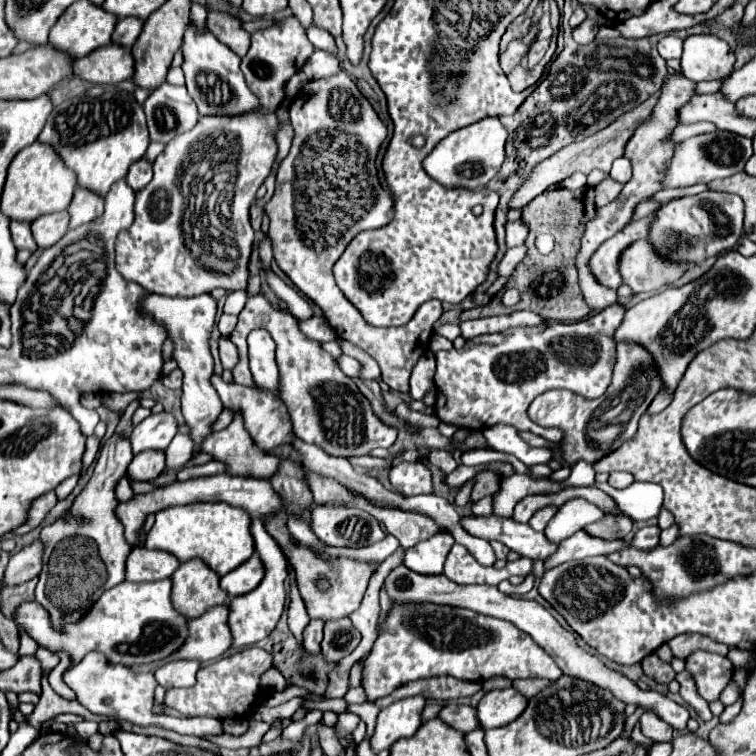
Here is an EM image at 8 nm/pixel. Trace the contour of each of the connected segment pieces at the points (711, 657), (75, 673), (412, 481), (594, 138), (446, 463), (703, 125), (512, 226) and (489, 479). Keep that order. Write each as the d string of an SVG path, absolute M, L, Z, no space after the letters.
M696 650L686 658L686 672L692 674L698 694L706 702L716 702L734 676L734 668L728 658L706 650Z
M86 654L86 658L70 668L64 674L64 682L76 692L78 702L88 708L92 714L112 716L118 720L128 720L136 726L162 726L166 730L174 730L178 734L192 736L218 736L222 734L222 722L216 718L174 718L174 716L158 716L154 714L154 682L152 674L134 674L128 666L118 666L102 658L102 654Z
M400 462L394 464L388 472L388 480L394 486L396 492L402 496L414 496L414 494L432 494L434 492L434 482L432 482L432 472L430 468L420 462Z
M658 94L650 96L646 102L642 102L640 106L632 108L630 112L624 112L620 118L616 118L610 126L606 126L604 130L588 136L586 140L580 140L580 142L574 142L574 144L568 144L566 148L558 150L556 154L552 154L550 158L538 162L530 176L524 180L524 184L514 192L514 196L510 198L510 208L522 208L526 206L532 198L536 198L538 194L542 194L548 186L556 184L556 182L562 182L566 180L568 176L572 176L574 172L582 172L582 174L590 174L592 170L602 170L608 174L610 172L610 164L614 158L622 156L624 154L624 144L626 144L626 138L630 138L630 134L634 132L636 126L640 126L648 116L650 116L650 110L654 106L654 102L658 100Z
M428 448L428 464L432 466L438 466L440 470L444 470L446 474L450 474L452 470L456 470L456 460L452 458L452 454L448 450L442 450L442 448Z
M700 122L700 124L690 124L690 126L676 126L670 134L672 140L680 142L680 140L686 140L690 136L696 136L696 134L706 134L706 132L714 132L716 126L710 124L710 122Z
M520 220L506 224L506 246L508 248L514 248L514 246L524 244L526 234L528 234L528 230L526 230L524 222L520 222Z
M482 472L476 476L476 484L472 490L472 500L480 500L484 496L492 496L498 490L500 478L494 472Z

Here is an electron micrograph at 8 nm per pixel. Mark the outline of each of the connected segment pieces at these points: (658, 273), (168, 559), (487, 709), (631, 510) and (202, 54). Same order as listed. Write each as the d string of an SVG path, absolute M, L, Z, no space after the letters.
M638 240L624 248L620 252L618 268L622 282L630 286L634 294L660 290L688 270L688 266L662 266L662 262L654 258L654 252L646 240Z
M134 548L126 560L126 580L128 582L156 582L170 578L180 562L162 550Z
M514 688L492 690L482 696L476 706L476 718L482 730L492 730L514 722L526 708L526 698L520 696Z
M598 482L593 486L610 494L620 510L636 522L656 518L662 508L662 488L652 482L634 482L624 490L612 488L608 482Z
M194 24L186 26L184 42L180 48L184 56L184 76L188 84L188 94L194 98L198 112L206 114L244 114L246 110L260 108L258 98L248 90L242 70L240 70L240 56L232 52L224 42L220 42L208 28L198 30Z

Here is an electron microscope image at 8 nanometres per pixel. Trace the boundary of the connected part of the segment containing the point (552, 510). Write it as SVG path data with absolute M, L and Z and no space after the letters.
M550 504L550 506L546 506L546 508L540 508L540 510L530 518L528 524L530 524L536 532L544 532L546 524L550 522L550 518L552 518L556 512L558 512L558 506L554 506L554 504Z

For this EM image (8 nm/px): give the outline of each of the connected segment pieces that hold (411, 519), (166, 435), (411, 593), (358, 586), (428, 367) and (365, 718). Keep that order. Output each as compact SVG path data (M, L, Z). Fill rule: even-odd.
M360 494L354 496L354 502L356 502L354 504L356 508L362 508L362 510L374 514L374 518L378 518L382 524L386 524L386 532L394 534L402 548L412 548L418 540L426 540L432 534L436 534L438 530L442 530L442 526L438 526L434 520L430 520L418 512L402 512L402 510L394 510L394 508L374 506L366 498L362 500Z
M168 412L150 414L146 420L134 426L130 434L134 454L144 450L164 450L176 436L176 418Z
M404 564L394 568L388 578L384 580L384 588L386 594L390 596L392 602L396 604L408 604L408 602L430 602L430 604L444 604L444 606L458 606L458 608L468 608L474 610L478 614L486 614L486 616L494 616L494 618L502 618L502 620L510 620L514 622L520 630L528 632L552 658L554 662L560 666L560 670L566 676L572 678L580 678L586 682L596 684L598 688L604 688L608 692L614 694L614 698L622 700L624 704L634 704L640 708L646 708L648 712L654 712L658 718L662 718L664 722L668 722L674 730L684 730L686 722L688 722L688 712L684 706L676 704L674 700L670 700L668 696L654 692L654 690L642 690L638 688L630 678L626 678L622 672L608 668L604 662L600 662L594 654L588 654L586 650L582 650L574 638L572 632L564 630L558 620L538 602L530 602L530 600L522 600L522 598L514 598L510 594L500 592L496 586L458 586L454 582L448 582L448 578L444 574L434 574L434 576L424 576L424 574L416 574L414 570L406 568Z
M264 518L264 522L266 522L266 528L268 528L268 534L274 536L274 540L286 552L292 568L296 570L298 588L300 588L300 594L306 602L308 616L312 620L324 620L324 622L340 620L340 618L348 618L354 610L358 610L360 600L364 596L364 590L368 586L368 580L370 580L372 572L376 570L376 566L370 566L370 564L364 564L364 562L352 560L352 558L318 558L310 548L292 544L292 536L286 528L286 520L282 520L282 518ZM318 578L330 578L332 586L326 594L320 594L316 590L316 580Z
M430 350L424 353L424 356L418 360L418 364L412 370L410 376L410 396L414 400L422 400L430 390L432 390L432 376L436 371L436 359Z
M372 702L363 704L349 704L348 712L354 713L366 724L365 738L370 738L374 733L377 716L380 709Z

